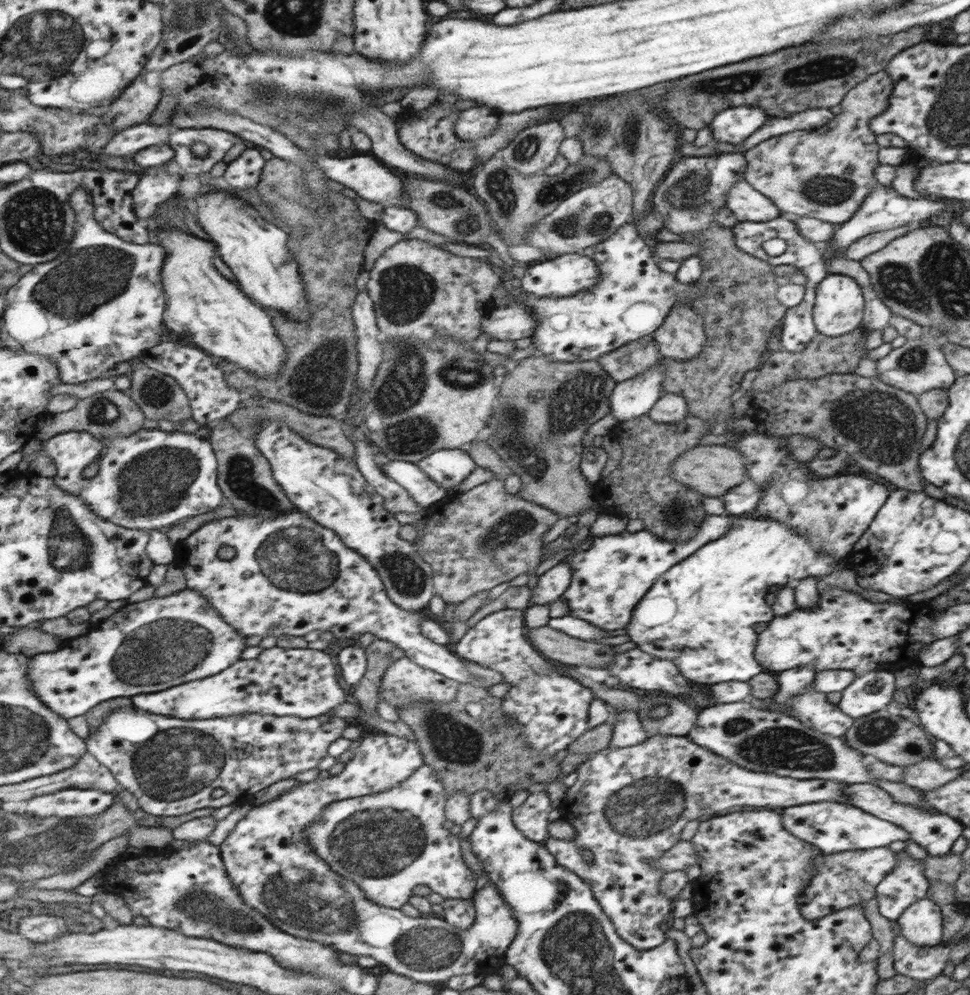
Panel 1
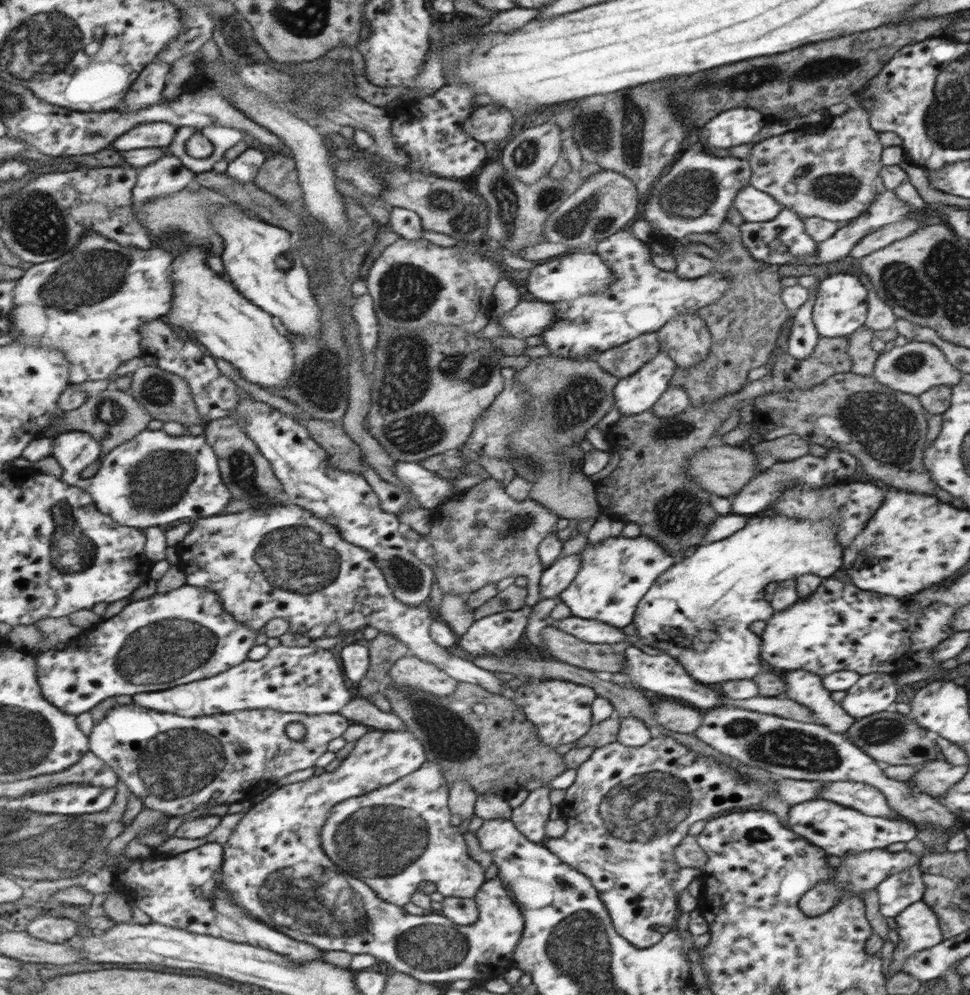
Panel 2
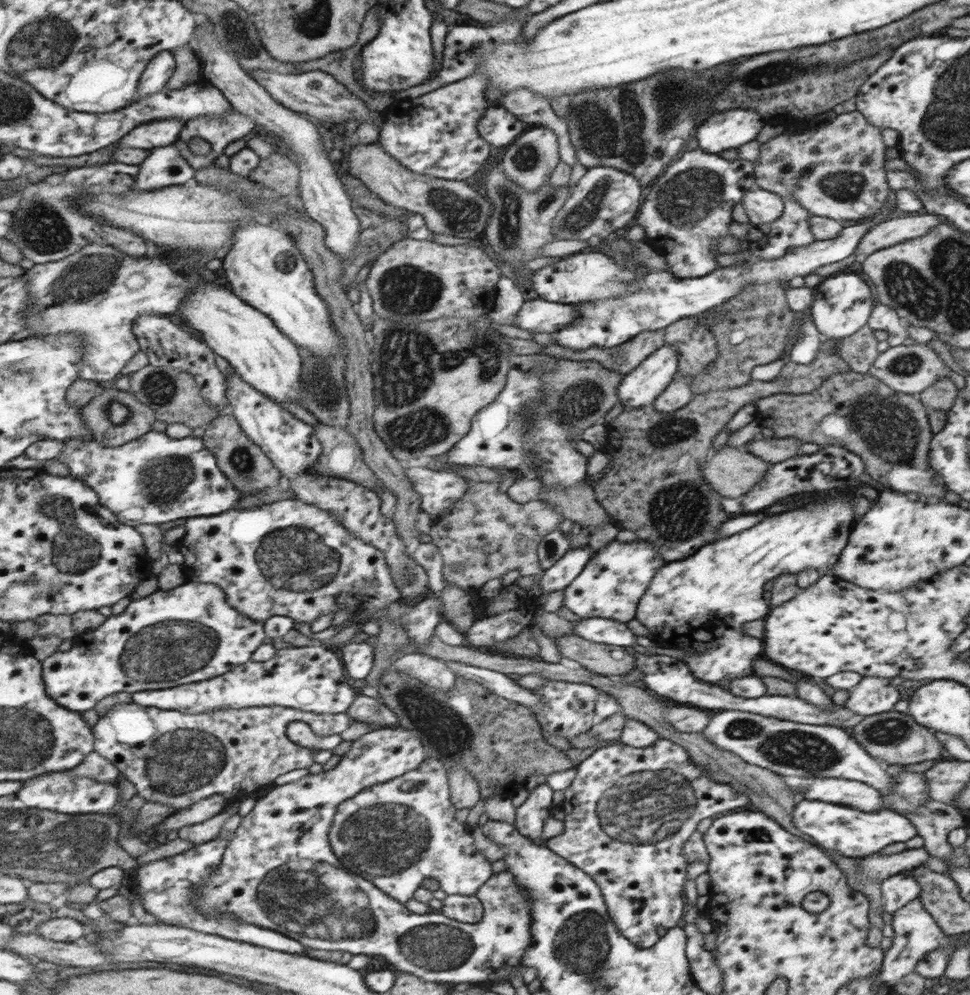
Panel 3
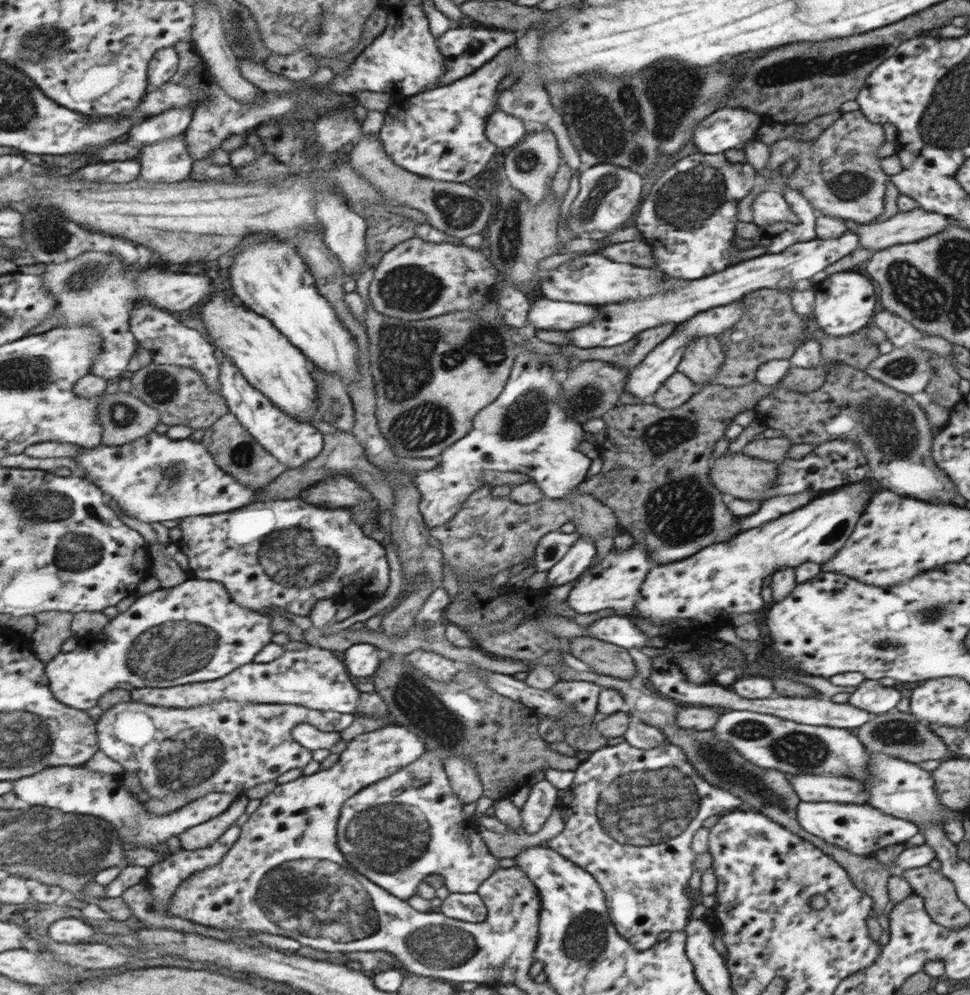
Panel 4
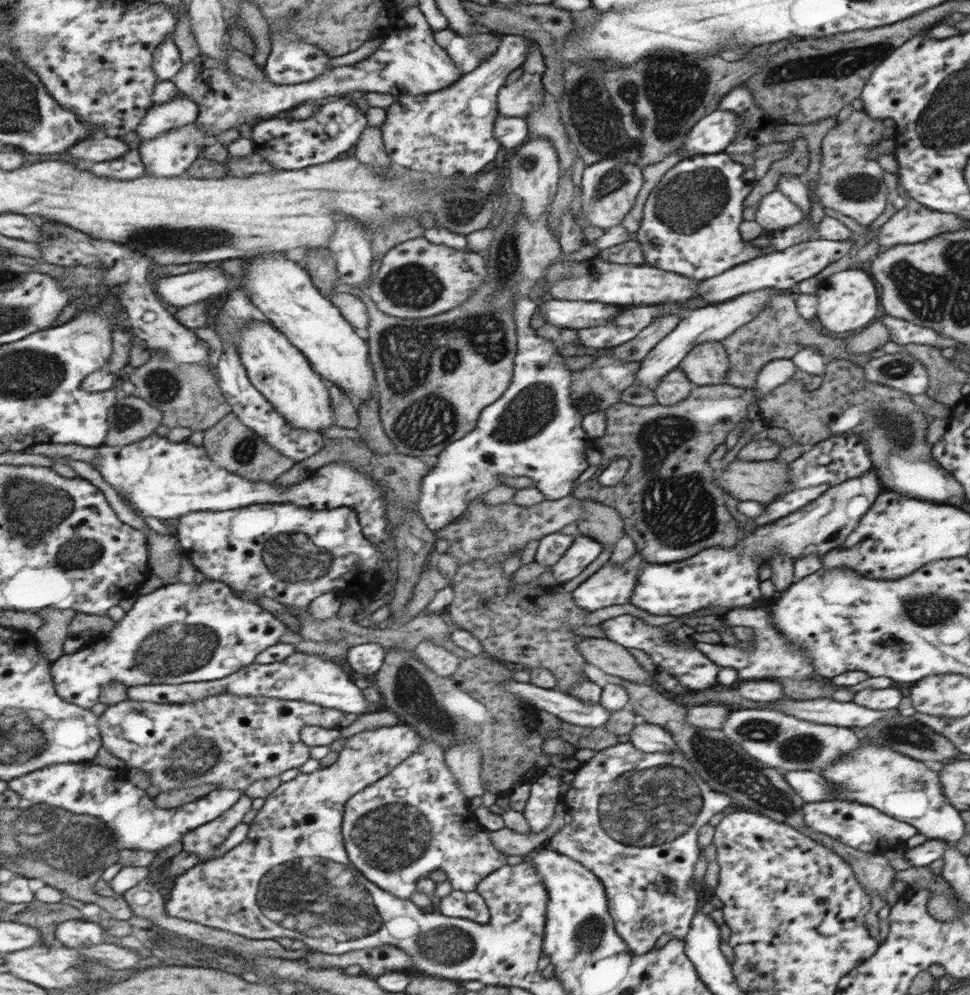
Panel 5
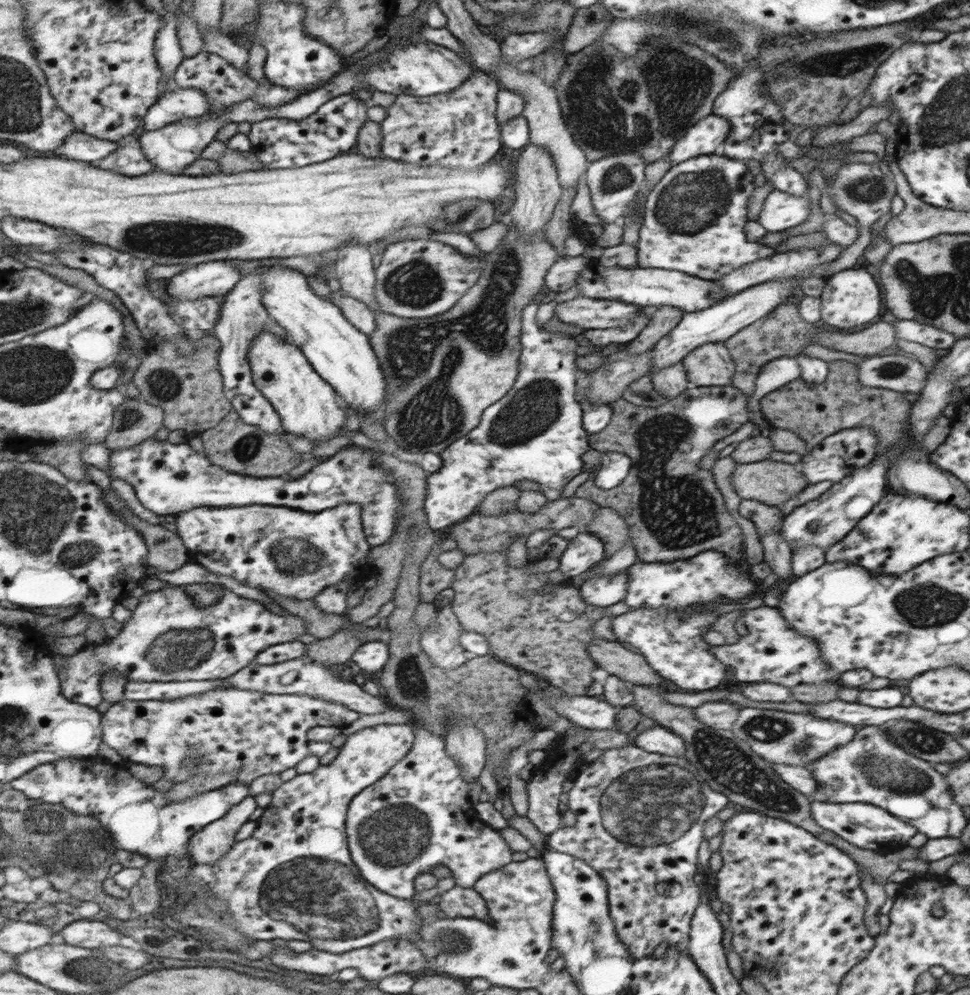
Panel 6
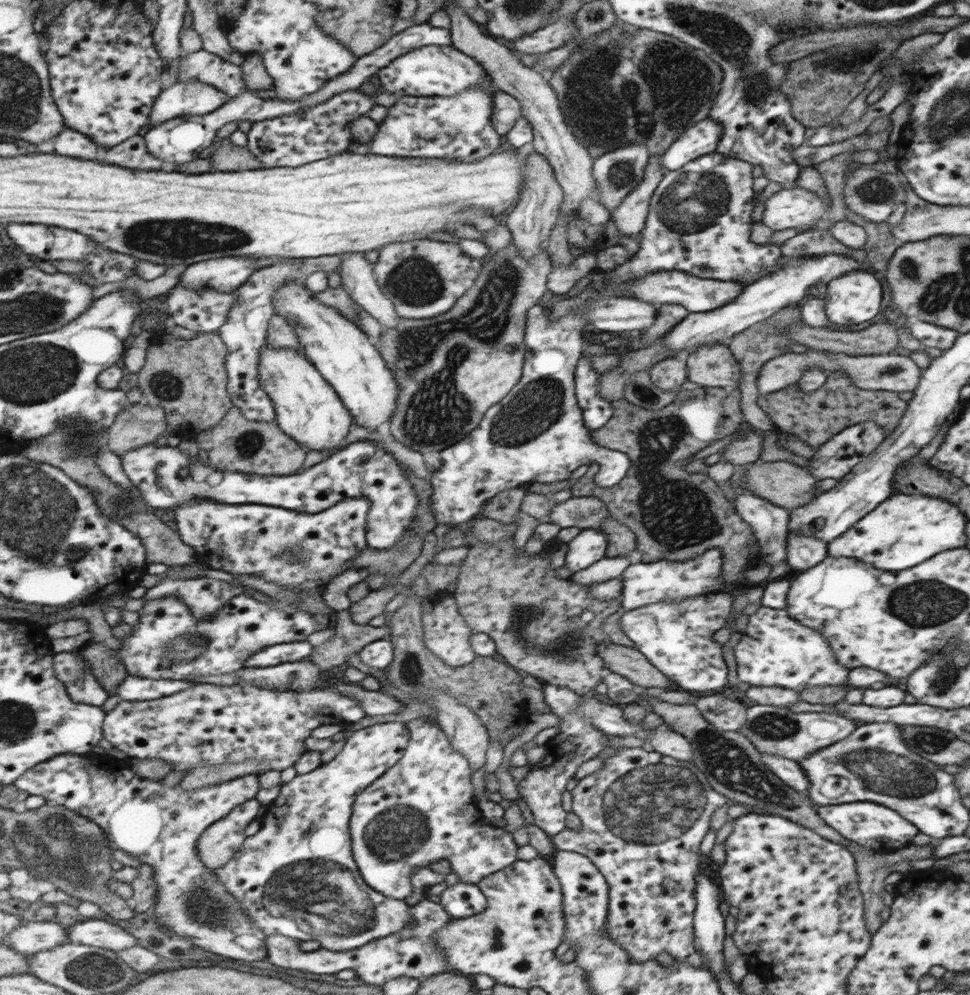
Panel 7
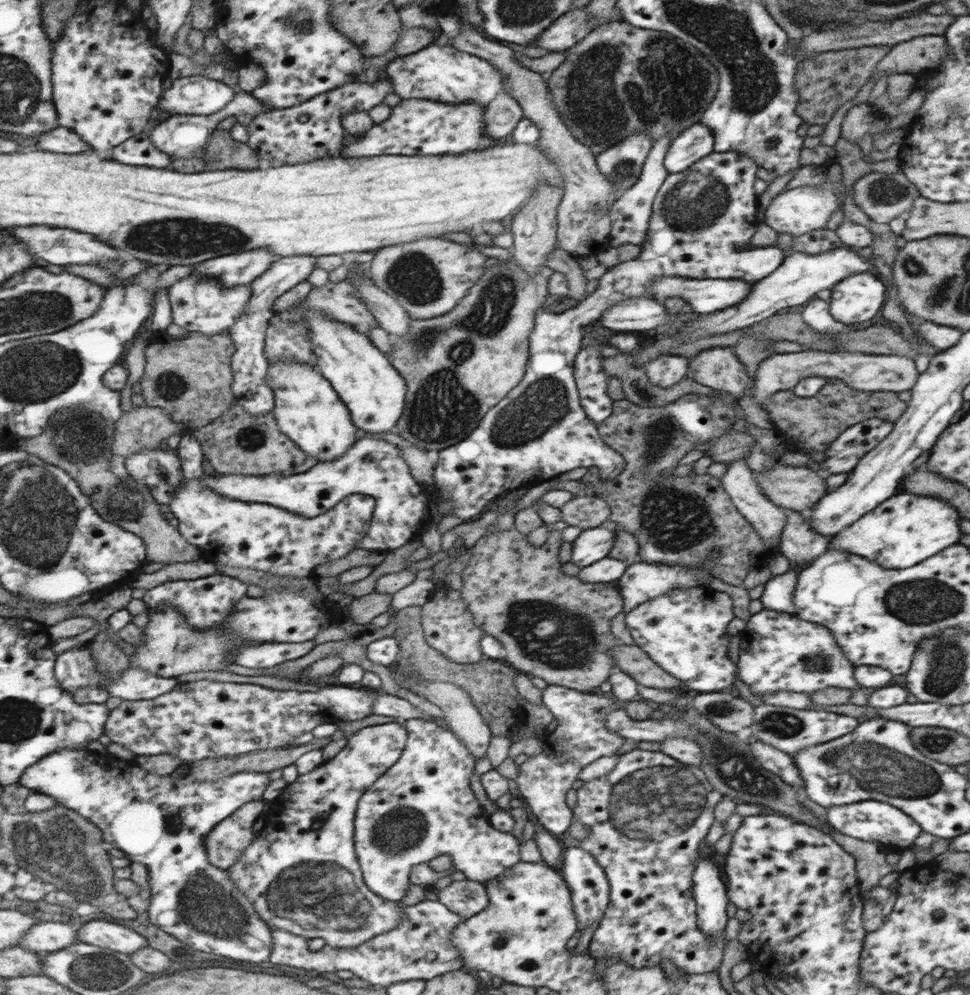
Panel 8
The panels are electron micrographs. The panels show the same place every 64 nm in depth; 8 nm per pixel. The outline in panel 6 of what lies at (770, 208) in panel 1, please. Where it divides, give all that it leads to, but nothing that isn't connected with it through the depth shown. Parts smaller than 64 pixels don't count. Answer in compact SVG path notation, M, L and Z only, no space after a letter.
M773 190L763 200L756 220L768 232L779 232L801 224L809 216L809 200Z

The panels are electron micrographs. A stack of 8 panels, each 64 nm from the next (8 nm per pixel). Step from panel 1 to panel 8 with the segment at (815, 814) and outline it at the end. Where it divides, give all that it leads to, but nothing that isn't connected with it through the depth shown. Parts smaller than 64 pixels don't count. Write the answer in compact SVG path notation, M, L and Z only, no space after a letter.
M865 800L861 803L845 804L845 806L827 808L826 822L837 832L874 844L885 844L899 848L909 848L920 833L916 822L899 811L899 809L883 802Z

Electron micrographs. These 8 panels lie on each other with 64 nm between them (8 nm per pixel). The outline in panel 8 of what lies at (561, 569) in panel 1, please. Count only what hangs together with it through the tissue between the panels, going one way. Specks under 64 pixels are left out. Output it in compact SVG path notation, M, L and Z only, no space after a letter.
M607 522L596 528L584 529L571 542L571 564L579 569L606 558L615 542L616 527Z

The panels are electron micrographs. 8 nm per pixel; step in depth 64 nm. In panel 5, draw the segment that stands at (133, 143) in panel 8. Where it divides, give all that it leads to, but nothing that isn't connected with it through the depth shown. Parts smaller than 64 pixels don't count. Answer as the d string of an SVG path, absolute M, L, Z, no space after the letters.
M139 149L130 150L121 158L88 164L93 174L117 180L136 180L146 175L146 166Z

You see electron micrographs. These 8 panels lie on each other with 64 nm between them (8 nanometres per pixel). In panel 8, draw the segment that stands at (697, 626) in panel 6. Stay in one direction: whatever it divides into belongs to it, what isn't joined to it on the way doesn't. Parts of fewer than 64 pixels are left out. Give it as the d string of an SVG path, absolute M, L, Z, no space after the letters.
M693 587L691 589L671 589L671 591L665 593L665 595L657 596L655 599L647 601L647 603L637 605L636 608L626 612L624 617L625 626L627 627L627 630L629 630L629 636L631 636L633 642L635 642L635 646L638 646L647 652L649 658L652 658L653 663L661 666L661 669L665 670L669 675L680 680L683 691L689 694L717 692L723 689L735 691L733 680L737 680L737 663L733 664L733 660L729 660L729 639L731 636L727 637L727 635L725 635L725 632L729 632L729 624L733 624L733 620L737 620L737 608L733 608L733 598L729 598L729 596L723 592L705 590L701 587Z

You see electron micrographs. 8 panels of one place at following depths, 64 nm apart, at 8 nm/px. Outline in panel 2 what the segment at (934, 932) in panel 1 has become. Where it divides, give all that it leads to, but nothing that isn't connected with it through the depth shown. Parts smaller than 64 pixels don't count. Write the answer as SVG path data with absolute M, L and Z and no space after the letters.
M919 900L906 906L897 916L894 916L894 920L897 924L895 931L898 934L900 941L899 944L894 947L891 955L891 974L888 977L885 977L885 979L888 979L891 975L902 972L902 962L909 955L915 954L915 952L924 951L926 948L931 948L932 946L943 942L937 917L929 906L923 904Z

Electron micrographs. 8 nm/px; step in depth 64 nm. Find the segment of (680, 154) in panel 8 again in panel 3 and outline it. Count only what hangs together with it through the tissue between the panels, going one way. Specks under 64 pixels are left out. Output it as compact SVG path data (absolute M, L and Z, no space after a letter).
M732 109L711 114L697 128L697 148L719 154L722 150L737 148L745 142L762 137L762 118L754 110Z

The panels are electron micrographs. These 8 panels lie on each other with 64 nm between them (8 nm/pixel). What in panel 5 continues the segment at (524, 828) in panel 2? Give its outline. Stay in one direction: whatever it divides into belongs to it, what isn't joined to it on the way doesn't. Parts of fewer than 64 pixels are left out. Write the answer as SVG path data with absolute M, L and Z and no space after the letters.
M545 773L529 784L528 799L521 814L531 833L541 832L550 823L555 804L559 800L559 792L562 792L557 790L558 782Z

